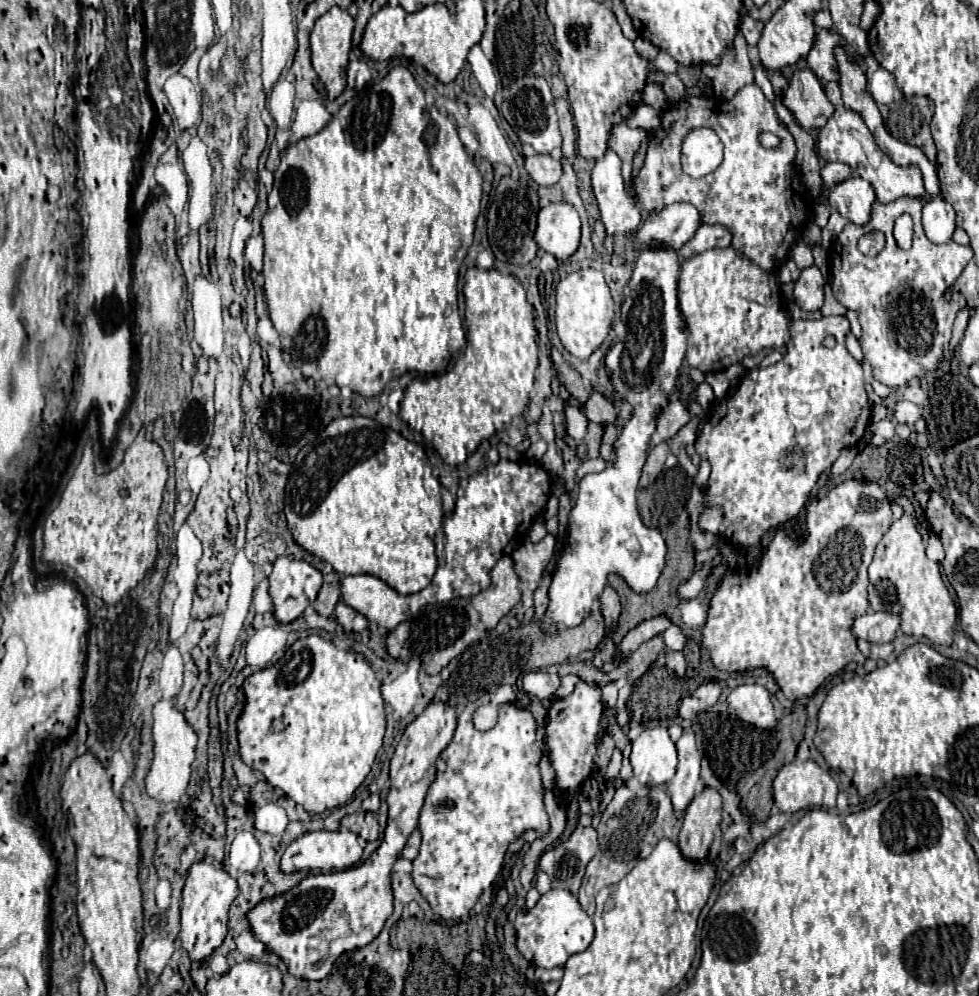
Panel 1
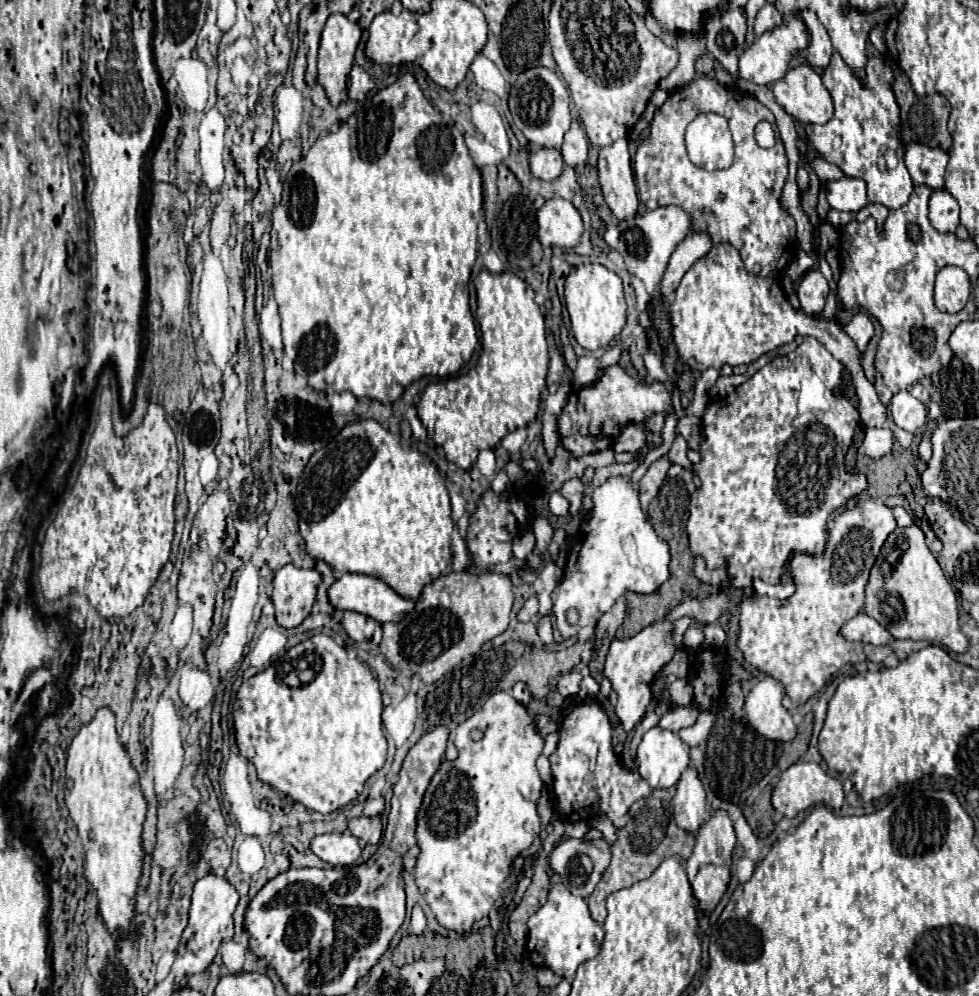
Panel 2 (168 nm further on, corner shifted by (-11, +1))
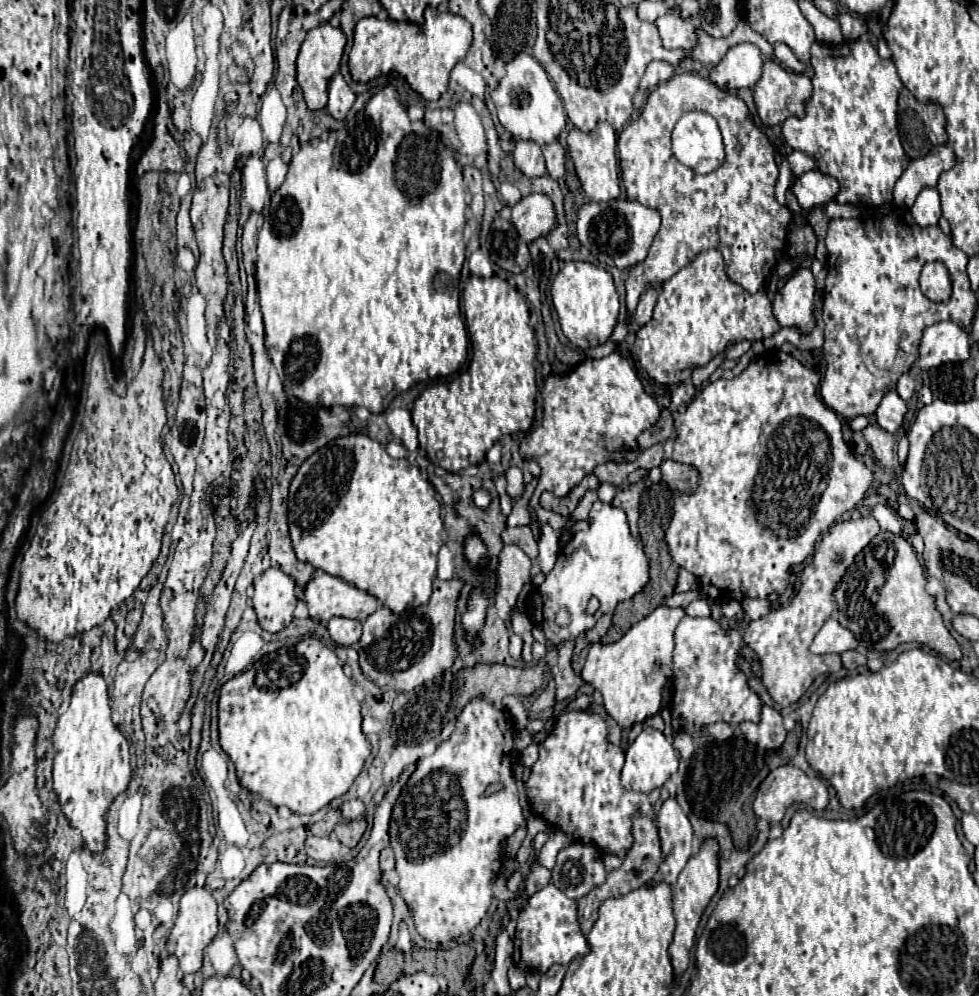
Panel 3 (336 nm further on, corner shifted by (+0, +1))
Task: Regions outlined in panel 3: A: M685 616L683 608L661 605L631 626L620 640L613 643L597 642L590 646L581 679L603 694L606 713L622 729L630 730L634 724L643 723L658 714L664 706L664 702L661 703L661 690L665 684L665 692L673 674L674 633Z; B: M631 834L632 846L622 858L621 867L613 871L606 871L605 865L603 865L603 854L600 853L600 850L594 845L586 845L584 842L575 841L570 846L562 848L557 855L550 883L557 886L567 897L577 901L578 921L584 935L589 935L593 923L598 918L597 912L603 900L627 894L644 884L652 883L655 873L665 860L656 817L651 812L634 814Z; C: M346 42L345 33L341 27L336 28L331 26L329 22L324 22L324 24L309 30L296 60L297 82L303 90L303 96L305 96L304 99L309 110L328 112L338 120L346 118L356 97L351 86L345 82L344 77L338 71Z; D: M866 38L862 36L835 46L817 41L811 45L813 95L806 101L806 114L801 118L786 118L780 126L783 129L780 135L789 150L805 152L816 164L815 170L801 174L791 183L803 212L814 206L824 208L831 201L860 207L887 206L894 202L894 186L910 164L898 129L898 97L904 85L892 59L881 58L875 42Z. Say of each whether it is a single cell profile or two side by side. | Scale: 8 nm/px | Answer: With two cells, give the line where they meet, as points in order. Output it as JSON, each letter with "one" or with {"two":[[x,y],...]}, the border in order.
{"A":"one","B":{"two":[[608,871],[600,884],[575,900]]},"C":{"two":[[337,70],[330,78],[327,86],[325,111]]},"D":{"two":[[815,169],[834,177],[838,182],[835,200]]}}

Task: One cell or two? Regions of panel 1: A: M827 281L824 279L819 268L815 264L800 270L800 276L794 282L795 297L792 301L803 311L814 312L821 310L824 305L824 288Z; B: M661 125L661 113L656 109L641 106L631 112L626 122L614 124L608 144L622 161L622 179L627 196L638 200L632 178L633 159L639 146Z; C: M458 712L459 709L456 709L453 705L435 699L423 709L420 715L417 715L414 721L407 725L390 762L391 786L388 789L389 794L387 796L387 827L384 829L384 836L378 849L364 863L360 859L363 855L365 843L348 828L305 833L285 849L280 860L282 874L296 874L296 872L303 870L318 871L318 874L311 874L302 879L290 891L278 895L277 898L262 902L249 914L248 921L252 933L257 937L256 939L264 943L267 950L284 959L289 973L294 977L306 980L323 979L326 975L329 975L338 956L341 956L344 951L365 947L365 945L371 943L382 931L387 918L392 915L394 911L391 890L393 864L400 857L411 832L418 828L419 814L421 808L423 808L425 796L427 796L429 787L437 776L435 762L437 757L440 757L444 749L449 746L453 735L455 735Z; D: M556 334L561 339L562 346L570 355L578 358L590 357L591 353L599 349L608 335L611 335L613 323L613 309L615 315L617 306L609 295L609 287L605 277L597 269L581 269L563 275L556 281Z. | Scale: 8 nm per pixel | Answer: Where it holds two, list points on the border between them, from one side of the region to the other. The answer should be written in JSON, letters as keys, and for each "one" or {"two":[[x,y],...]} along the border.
{"A":"one","B":{"two":[[626,122],[629,126],[642,128],[648,135]]},"C":{"two":[[361,862],[349,868],[334,870],[328,873],[318,873]]},"D":"one"}

